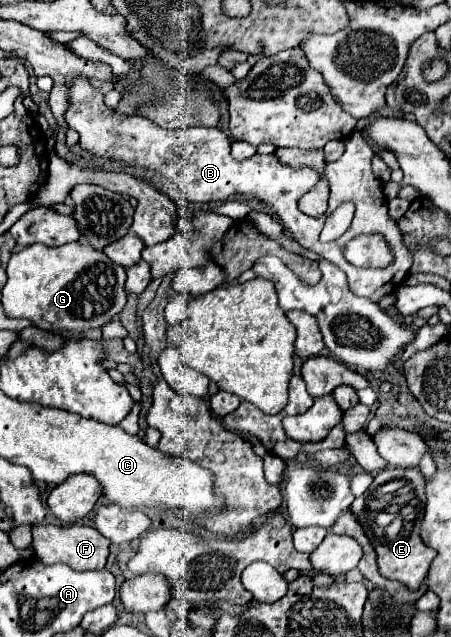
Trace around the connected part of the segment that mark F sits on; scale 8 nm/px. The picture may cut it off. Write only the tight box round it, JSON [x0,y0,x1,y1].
[32,524,110,572]

